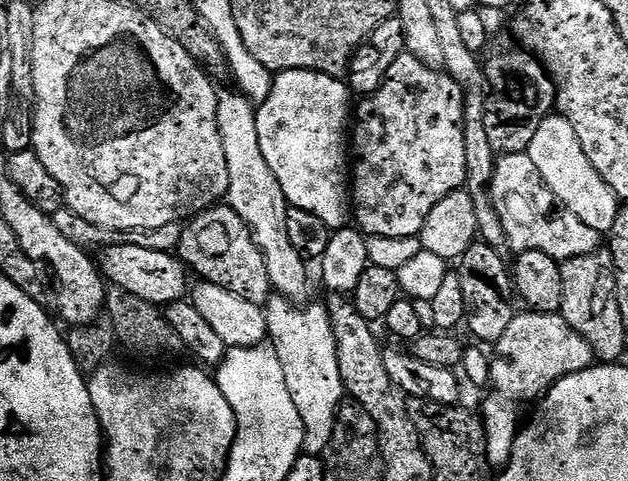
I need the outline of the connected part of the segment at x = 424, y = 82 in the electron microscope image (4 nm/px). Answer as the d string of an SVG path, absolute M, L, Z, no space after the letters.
M406 51L391 63L385 82L362 101L365 102L358 109L356 106L351 121L351 213L356 228L369 237L403 239L418 236L435 205L460 190L469 180L465 92L447 72L432 69Z

